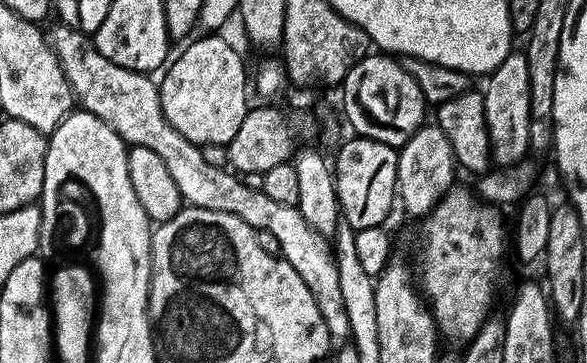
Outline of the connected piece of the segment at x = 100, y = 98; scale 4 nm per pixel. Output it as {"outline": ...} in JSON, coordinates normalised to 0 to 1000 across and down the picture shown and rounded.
{"outline":[[[104,63],[94,66],[92,83],[83,83],[82,110],[87,124],[92,127],[92,149],[102,163],[102,185],[109,196],[109,207],[116,218],[116,229],[123,240],[131,287],[138,292],[141,303],[157,317],[164,317],[170,328],[177,328],[177,339],[184,339],[184,350],[191,350],[191,361],[198,361],[198,372],[204,372],[204,383],[213,388],[216,402],[230,399],[232,405],[252,405],[252,416],[259,416],[266,427],[273,427],[273,438],[279,446],[279,460],[286,460],[286,474],[293,479],[293,496],[300,501],[300,515],[307,515],[307,537],[312,556],[319,567],[334,576],[353,576],[354,581],[382,581],[388,592],[402,592],[402,603],[416,603],[416,614],[422,614],[434,631],[455,631],[463,647],[470,647],[470,669],[477,669],[477,705],[482,708],[491,725],[497,725],[497,736],[504,744],[504,758],[511,758],[511,769],[518,769],[518,782],[525,788],[525,802],[532,802],[532,824],[538,824],[538,846],[545,846],[545,868],[552,868],[552,890],[559,890],[559,923],[564,942],[569,945],[589,945],[596,939],[596,893],[593,890],[593,857],[586,857],[586,821],[579,802],[579,758],[572,747],[572,725],[569,722],[569,689],[564,667],[557,656],[550,653],[547,642],[542,642],[530,620],[518,606],[518,592],[511,592],[511,581],[499,565],[486,565],[484,559],[470,559],[465,548],[457,548],[457,537],[450,537],[443,521],[431,521],[422,515],[412,499],[411,485],[400,482],[390,463],[385,460],[361,460],[361,449],[348,449],[348,427],[342,408],[330,399],[320,383],[313,383],[313,372],[307,372],[307,361],[300,361],[293,350],[293,339],[286,339],[286,328],[279,328],[279,306],[273,295],[273,262],[269,259],[271,226],[264,220],[261,209],[247,201],[233,201],[223,190],[213,190],[211,185],[198,185],[198,174],[191,174],[191,163],[177,163],[177,152],[170,152],[170,140],[164,140],[158,110],[148,94],[119,80],[112,69]]]}

